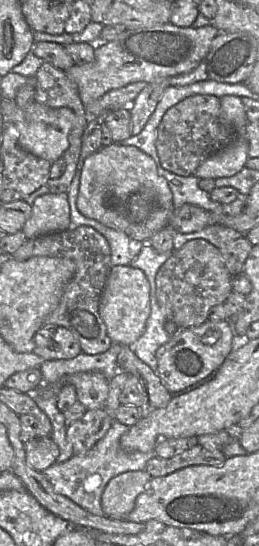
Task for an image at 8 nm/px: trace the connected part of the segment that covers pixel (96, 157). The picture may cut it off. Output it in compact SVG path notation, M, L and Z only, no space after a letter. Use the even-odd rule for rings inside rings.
M112 143L85 158L80 176L77 208L85 217L124 232L131 239L149 243L150 239L168 225L174 210L173 195L167 180L157 170L155 161L135 146ZM144 192L153 200L153 209L141 223L131 222L119 207L133 194Z

